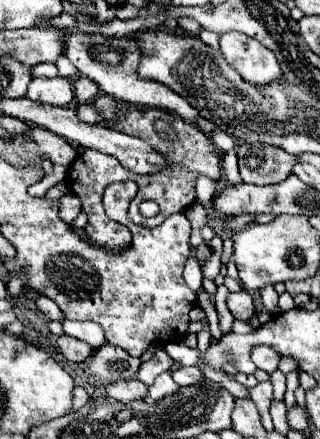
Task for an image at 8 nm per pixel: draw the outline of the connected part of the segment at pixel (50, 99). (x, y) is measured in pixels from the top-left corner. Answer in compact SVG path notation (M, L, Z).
M34 78L28 86L26 98L50 106L66 106L74 98L74 92L64 78Z

